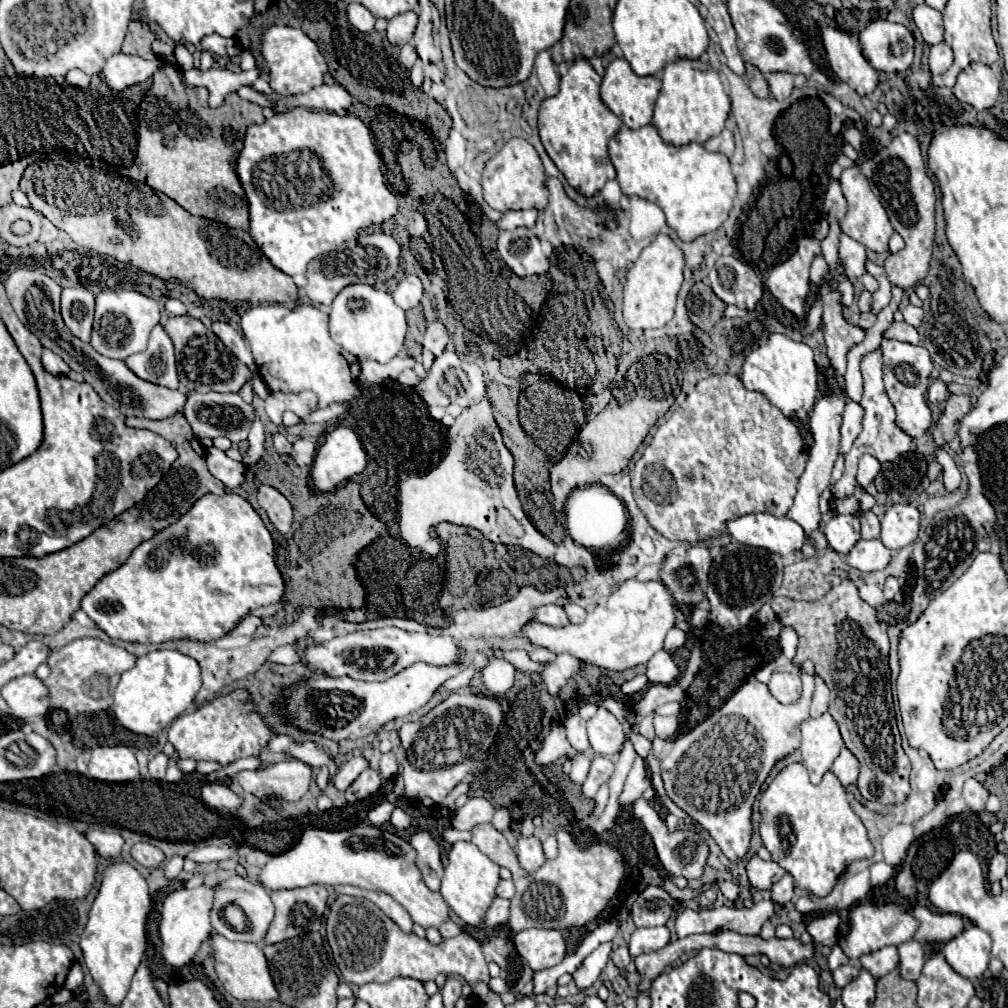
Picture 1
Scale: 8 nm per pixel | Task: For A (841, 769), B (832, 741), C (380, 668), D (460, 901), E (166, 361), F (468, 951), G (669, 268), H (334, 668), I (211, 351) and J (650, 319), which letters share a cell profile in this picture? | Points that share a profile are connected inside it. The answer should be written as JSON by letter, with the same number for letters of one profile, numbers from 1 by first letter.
{"A":1,"B":2,"C":3,"D":4,"E":5,"F":6,"G":7,"H":3,"I":8,"J":7}

